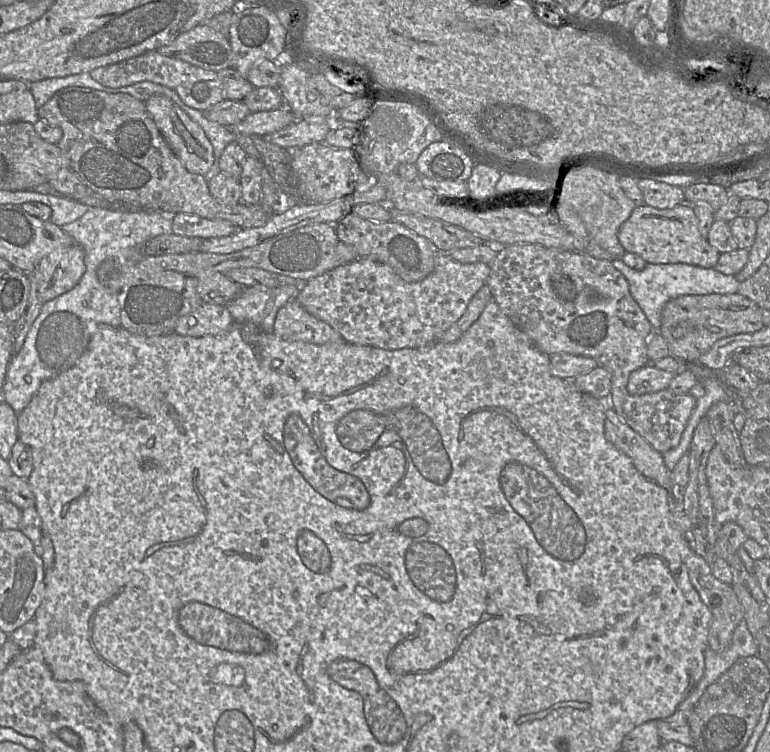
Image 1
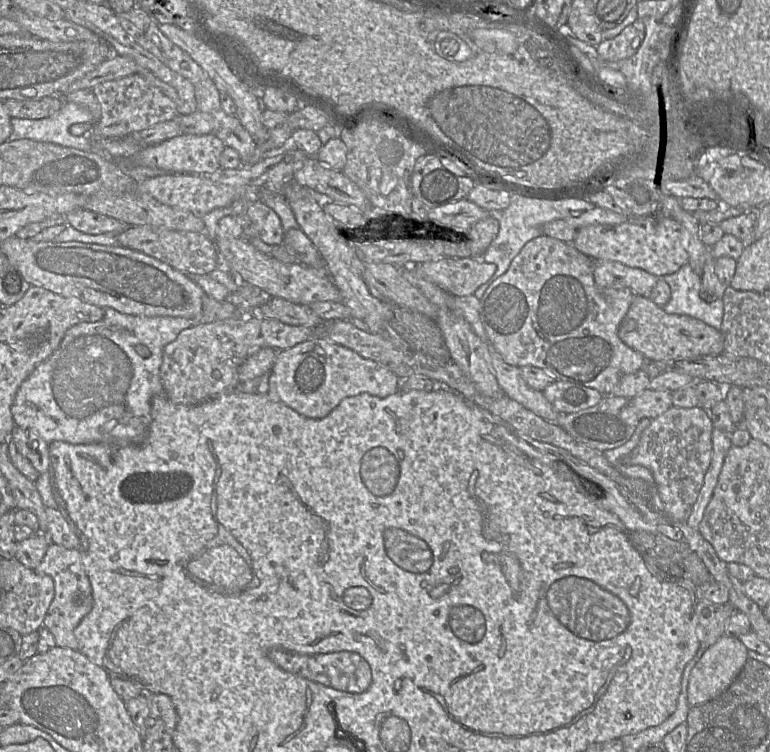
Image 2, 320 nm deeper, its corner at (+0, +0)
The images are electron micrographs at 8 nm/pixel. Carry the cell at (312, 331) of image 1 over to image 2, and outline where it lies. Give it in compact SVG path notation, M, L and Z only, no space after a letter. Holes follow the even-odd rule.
M318 338L278 352L270 372L268 395L303 416L322 419L344 398L361 393L380 398L395 394L399 391L401 380L386 366L363 358L326 338Z

